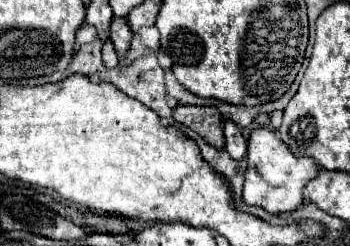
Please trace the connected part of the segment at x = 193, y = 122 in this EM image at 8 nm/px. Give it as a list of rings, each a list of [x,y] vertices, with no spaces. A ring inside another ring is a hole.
[[[178,105],[174,109],[174,121],[190,127],[192,131],[196,131],[214,149],[222,149],[224,147],[222,115],[220,115],[220,111],[216,107]]]

